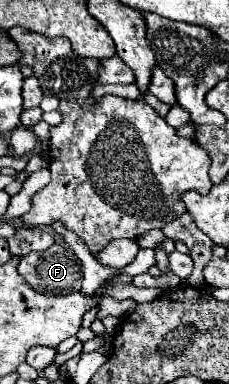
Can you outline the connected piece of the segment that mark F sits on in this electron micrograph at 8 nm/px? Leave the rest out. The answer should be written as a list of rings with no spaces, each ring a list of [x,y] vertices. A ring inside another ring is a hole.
[[[56,242],[46,252],[22,256],[18,272],[38,292],[54,296],[76,292],[82,286],[82,262],[60,242]]]

